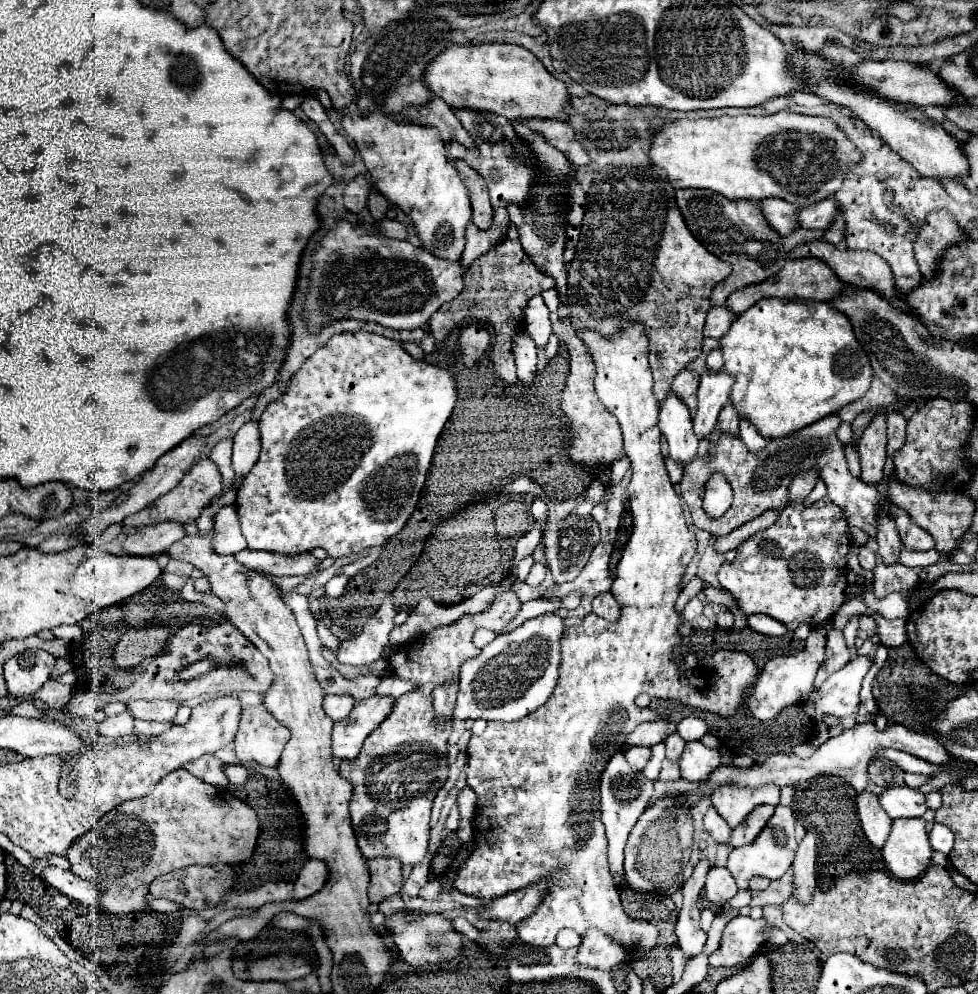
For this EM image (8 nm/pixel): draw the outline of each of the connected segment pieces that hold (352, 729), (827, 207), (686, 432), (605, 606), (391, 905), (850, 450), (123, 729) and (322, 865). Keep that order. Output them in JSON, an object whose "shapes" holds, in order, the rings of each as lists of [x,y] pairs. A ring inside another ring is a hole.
{"shapes":[[[[374,696],[366,702],[358,702],[346,722],[334,724],[332,754],[338,758],[356,758],[368,734],[392,714],[392,706],[392,696]]],[[[828,198],[826,202],[816,202],[814,206],[802,208],[798,214],[798,222],[802,228],[816,230],[816,228],[828,228],[834,220],[834,214],[838,210],[838,202],[834,198]]],[[[668,392],[668,396],[660,404],[658,428],[668,440],[670,458],[686,464],[690,462],[690,458],[696,456],[698,438],[692,432],[690,410],[674,392]]],[[[606,592],[592,600],[592,612],[602,616],[608,622],[614,622],[620,618],[620,604],[616,602],[616,598],[610,592]]],[[[396,894],[396,896],[390,896],[390,898],[386,898],[384,902],[380,902],[378,904],[378,910],[380,912],[390,912],[390,914],[394,914],[394,912],[398,912],[398,910],[404,910],[404,900]]],[[[844,446],[844,453],[848,463],[848,468],[853,476],[860,477],[860,459],[856,447]]],[[[130,712],[118,714],[118,716],[108,716],[100,722],[98,732],[108,738],[118,738],[118,736],[128,736],[134,730],[134,718]]],[[[308,860],[304,864],[304,868],[300,870],[300,876],[294,884],[294,898],[302,900],[302,898],[308,898],[308,896],[316,894],[318,890],[322,890],[322,886],[328,880],[328,874],[330,874],[330,870],[328,870],[326,862]]]]}

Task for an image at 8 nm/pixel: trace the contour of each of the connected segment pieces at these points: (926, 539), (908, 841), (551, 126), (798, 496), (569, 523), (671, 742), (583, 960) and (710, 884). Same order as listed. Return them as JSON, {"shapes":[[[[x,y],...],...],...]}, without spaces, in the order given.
{"shapes":[[[[912,526],[908,530],[908,534],[902,538],[902,542],[904,542],[906,548],[912,548],[912,550],[930,550],[930,548],[934,548],[934,538],[918,526]]],[[[896,818],[882,848],[890,874],[898,880],[918,878],[932,858],[928,834],[922,818]]],[[[526,120],[526,126],[530,126],[532,130],[542,132],[542,136],[552,146],[556,146],[558,150],[562,150],[566,154],[566,158],[576,168],[590,164],[590,156],[586,154],[584,146],[574,136],[574,128],[570,124],[566,124],[562,120]]],[[[810,470],[806,474],[798,472],[794,476],[794,482],[790,484],[790,500],[804,500],[812,492],[816,480],[818,480],[818,474],[814,474],[814,470]]],[[[536,498],[532,502],[532,516],[538,522],[538,528],[542,532],[540,546],[544,548],[544,554],[548,558],[548,568],[550,568],[550,572],[554,576],[554,582],[556,584],[572,582],[582,572],[582,568],[586,566],[594,546],[600,540],[598,524],[592,520],[592,516],[574,516],[574,514],[568,514],[568,516],[564,516],[560,520],[554,520],[550,516],[546,504],[540,498]]],[[[678,732],[670,734],[670,736],[666,738],[666,758],[672,760],[672,762],[678,762],[684,746],[686,746],[686,742],[682,740],[682,736],[680,736]]],[[[591,928],[582,938],[578,950],[578,960],[580,960],[580,964],[590,966],[590,968],[612,970],[620,964],[628,964],[632,960],[632,956],[612,936],[600,932],[597,928]]],[[[712,868],[706,878],[706,898],[710,902],[726,904],[734,894],[738,892],[738,886],[732,878],[732,874],[726,868]]]]}

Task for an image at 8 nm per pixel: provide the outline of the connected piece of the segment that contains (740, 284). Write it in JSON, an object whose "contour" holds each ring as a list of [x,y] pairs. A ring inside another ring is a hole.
{"contour":[[[678,190],[676,192],[678,208],[686,220],[690,232],[720,260],[728,262],[734,270],[734,276],[728,276],[712,290],[710,306],[726,308],[728,296],[750,284],[760,284],[766,278],[772,278],[786,264],[786,250],[782,246],[782,236],[766,222],[760,206],[750,200],[728,200],[722,194],[712,190]]]}

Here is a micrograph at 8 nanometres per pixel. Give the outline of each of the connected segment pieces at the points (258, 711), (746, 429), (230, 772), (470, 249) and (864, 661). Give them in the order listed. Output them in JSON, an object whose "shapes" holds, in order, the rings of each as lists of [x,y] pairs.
{"shapes":[[[[264,704],[242,710],[240,728],[234,738],[240,760],[252,760],[266,768],[276,768],[288,740],[290,730],[282,726]]],[[[740,418],[740,438],[750,450],[762,450],[762,446],[766,446],[766,440],[758,434],[756,426],[752,426],[752,422],[748,422],[746,418]]],[[[226,764],[224,772],[226,772],[226,778],[230,780],[230,784],[244,784],[248,780],[248,770],[238,764]]],[[[474,224],[468,226],[468,242],[466,242],[466,250],[462,254],[462,264],[470,264],[474,262],[478,256],[482,256],[484,252],[488,252],[490,248],[494,248],[500,240],[504,240],[508,232],[508,226],[492,226],[490,230],[480,230]]],[[[856,656],[842,670],[834,672],[824,680],[818,690],[812,690],[804,700],[804,714],[822,722],[824,716],[848,716],[856,712],[860,704],[860,684],[870,670],[872,660],[866,656]]]]}

